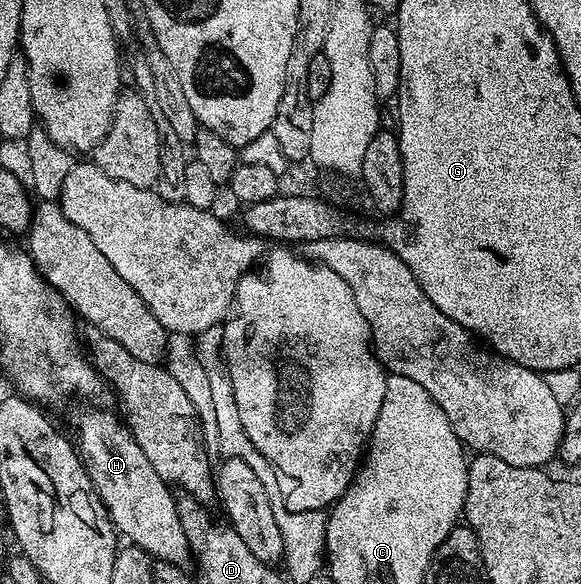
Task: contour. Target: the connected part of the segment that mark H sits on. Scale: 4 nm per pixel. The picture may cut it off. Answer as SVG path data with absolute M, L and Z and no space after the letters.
M106 411L84 413L78 421L76 446L88 478L91 479L96 493L107 507L108 515L117 532L123 538L125 536L124 539L129 544L146 551L153 560L169 565L186 564L185 562L191 558L191 549L182 528L181 517L178 515L177 498L175 494L172 495L173 490L168 482L164 481L151 466L150 459L143 454L142 447L138 446L127 426L117 416L115 418Z

